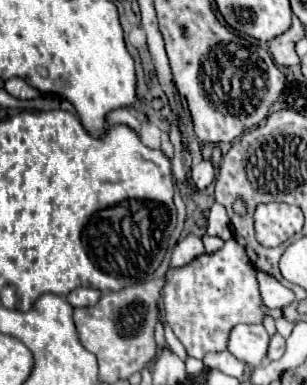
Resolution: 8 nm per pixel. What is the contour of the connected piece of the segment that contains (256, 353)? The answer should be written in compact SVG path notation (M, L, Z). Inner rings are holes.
M240 324L240 326L234 326L230 334L228 350L238 360L250 366L260 366L268 352L268 340L270 336L262 324Z

